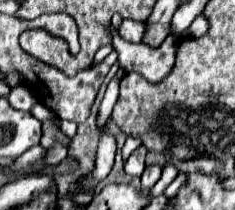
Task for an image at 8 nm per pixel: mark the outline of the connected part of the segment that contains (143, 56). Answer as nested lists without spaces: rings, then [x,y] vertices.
[[[109,26],[113,36],[113,50],[119,54],[119,62],[127,72],[139,72],[149,82],[159,82],[173,68],[177,54],[177,38],[171,34],[159,48],[145,48],[143,44],[129,44],[123,40],[113,26]]]

